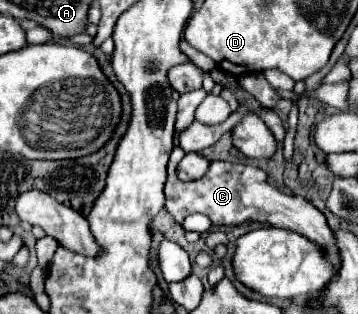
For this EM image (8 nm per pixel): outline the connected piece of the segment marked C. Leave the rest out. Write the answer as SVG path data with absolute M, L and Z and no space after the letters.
M174 146L170 160L168 160L168 180L164 186L166 196L166 210L174 216L176 222L182 222L188 214L200 212L210 218L214 226L236 226L248 220L254 222L268 222L276 228L292 230L296 234L302 234L310 242L316 242L330 264L340 270L340 250L336 246L336 236L326 224L326 218L320 210L316 210L310 202L306 202L300 196L288 196L274 186L266 182L266 172L254 166L246 164L234 164L234 162L212 162L208 168L208 174L204 174L200 180L194 180L192 184L182 182L176 174L177 165L185 152Z

